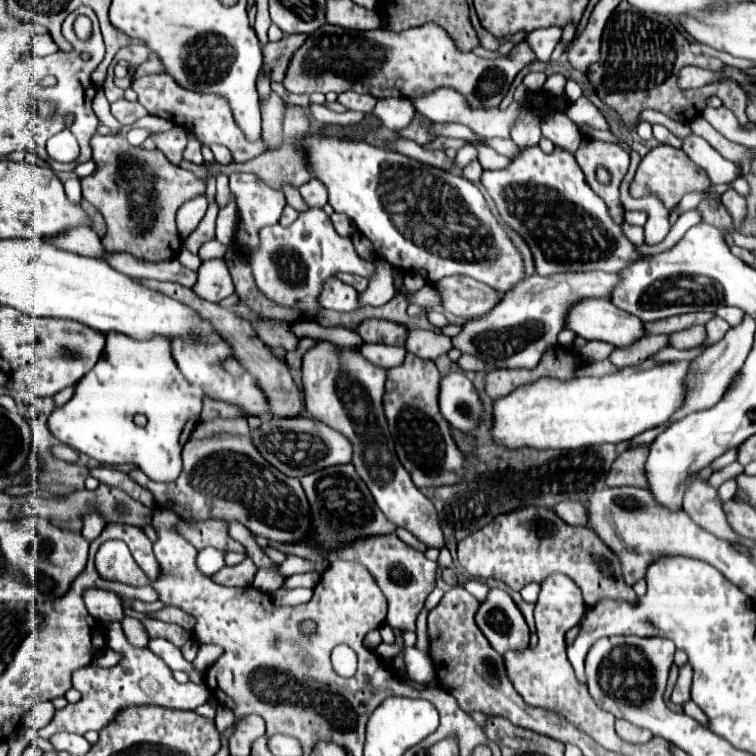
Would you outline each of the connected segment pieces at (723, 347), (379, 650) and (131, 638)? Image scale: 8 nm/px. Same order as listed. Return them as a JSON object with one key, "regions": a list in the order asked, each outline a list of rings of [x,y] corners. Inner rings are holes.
{"regions":[[[[745,317],[745,321],[739,327],[729,329],[719,343],[715,343],[713,347],[707,347],[697,359],[693,359],[691,363],[695,363],[695,367],[699,367],[699,371],[703,371],[703,375],[699,375],[699,379],[693,383],[693,391],[687,391],[687,403],[683,407],[679,407],[679,413],[675,413],[675,417],[671,417],[663,427],[657,427],[655,431],[643,431],[643,435],[637,435],[629,443],[629,449],[631,447],[643,447],[643,445],[649,447],[649,443],[653,443],[659,433],[663,433],[671,423],[683,419],[683,415],[689,415],[691,411],[703,411],[703,409],[719,403],[719,399],[725,395],[731,379],[737,375],[739,367],[743,367],[743,363],[745,363],[745,359],[753,347],[753,333],[755,333],[755,321],[751,317]]],[[[393,629],[393,633],[395,633],[396,637],[395,643],[393,643],[393,645],[381,643],[376,648],[376,654],[380,657],[386,659],[393,659],[401,651],[401,647],[403,647],[403,637],[401,637],[401,635],[403,635],[403,631],[399,631],[399,629]]],[[[125,617],[123,621],[123,632],[127,635],[127,641],[133,646],[146,647],[149,637],[143,629],[143,625],[139,623],[139,619],[131,619],[131,617]],[[127,623],[131,623],[131,627],[127,627]]]]}

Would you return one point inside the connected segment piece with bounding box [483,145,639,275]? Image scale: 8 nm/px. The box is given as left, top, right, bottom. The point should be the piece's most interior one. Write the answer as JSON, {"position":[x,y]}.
{"position":[542,196]}

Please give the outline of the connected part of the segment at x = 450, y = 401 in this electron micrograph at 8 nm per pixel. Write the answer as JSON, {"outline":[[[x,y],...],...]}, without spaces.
{"outline":[[[447,373],[441,379],[439,407],[443,417],[451,423],[451,427],[461,431],[471,431],[473,427],[477,427],[481,403],[473,383],[465,375]]]}

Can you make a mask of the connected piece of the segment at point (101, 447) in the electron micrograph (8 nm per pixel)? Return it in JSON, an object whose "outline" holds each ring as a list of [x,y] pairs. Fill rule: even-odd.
{"outline":[[[111,331],[99,363],[75,385],[75,395],[71,401],[63,407],[57,407],[49,415],[47,427],[55,439],[103,465],[133,463],[149,479],[171,483],[181,473],[181,449],[201,419],[203,397],[203,389],[187,383],[175,359],[171,357],[171,339],[163,339],[161,335],[155,335],[155,339],[131,339],[129,335]],[[135,413],[143,413],[149,419],[145,427],[137,427],[133,423]]]}

